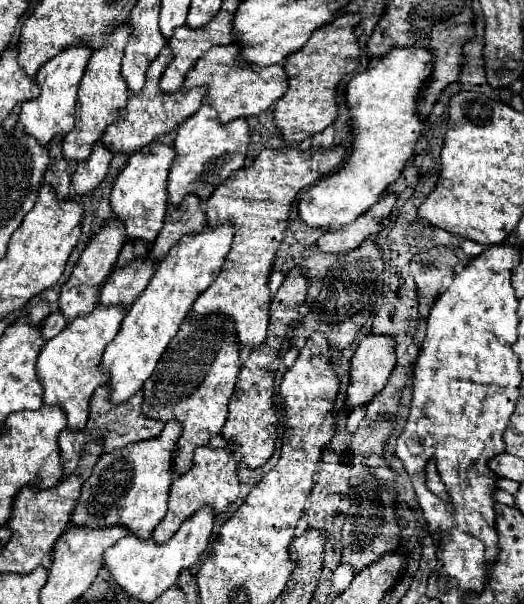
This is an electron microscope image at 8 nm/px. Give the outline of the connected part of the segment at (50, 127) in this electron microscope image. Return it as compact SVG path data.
M85 42L71 44L71 46L67 46L67 50L59 52L55 58L47 60L41 66L41 70L37 72L37 82L41 86L41 92L37 98L23 102L23 110L19 114L19 124L23 124L25 132L35 136L43 146L47 146L55 134L67 134L71 130L71 126L75 124L77 88L79 88L79 82L81 82L81 76L85 72L91 52L93 50L87 48Z

